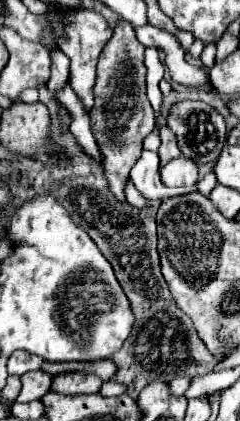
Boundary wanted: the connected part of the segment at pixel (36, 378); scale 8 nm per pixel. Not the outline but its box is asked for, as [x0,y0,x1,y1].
[17,370,51,402]

